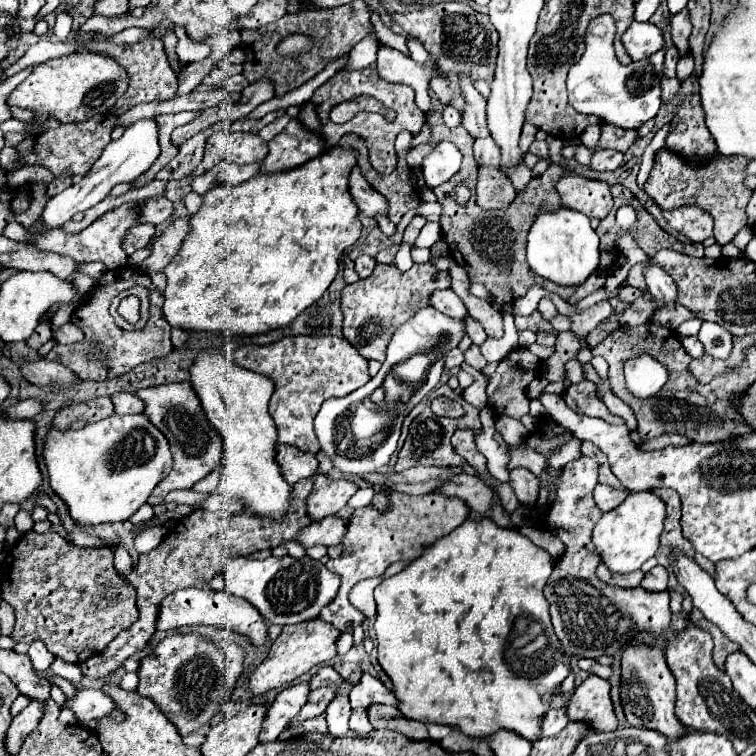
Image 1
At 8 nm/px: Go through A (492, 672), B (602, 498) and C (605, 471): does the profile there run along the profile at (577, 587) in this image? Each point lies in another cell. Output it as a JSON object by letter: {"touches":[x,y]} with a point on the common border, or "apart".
{"A":{"touches":[544,594]},"B":{"touches":[594,500]},"C":{"touches":[597,473]}}

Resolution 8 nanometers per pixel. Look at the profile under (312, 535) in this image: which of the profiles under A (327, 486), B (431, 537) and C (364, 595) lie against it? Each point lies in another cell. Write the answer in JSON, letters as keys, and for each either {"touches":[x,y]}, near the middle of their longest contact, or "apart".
{"A":{"touches":[324,518]},"B":{"touches":[346,531]},"C":"apart"}

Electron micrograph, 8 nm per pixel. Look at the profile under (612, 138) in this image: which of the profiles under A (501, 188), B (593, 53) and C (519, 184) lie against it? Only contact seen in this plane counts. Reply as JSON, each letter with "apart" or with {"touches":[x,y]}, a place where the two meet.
{"A":"apart","B":{"touches":[619,129]},"C":"apart"}

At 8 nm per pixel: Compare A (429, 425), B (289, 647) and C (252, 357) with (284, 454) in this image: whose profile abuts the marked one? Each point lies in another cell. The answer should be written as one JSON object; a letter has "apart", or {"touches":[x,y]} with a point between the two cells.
{"A":"apart","B":"apart","C":{"touches":[297,448]}}

